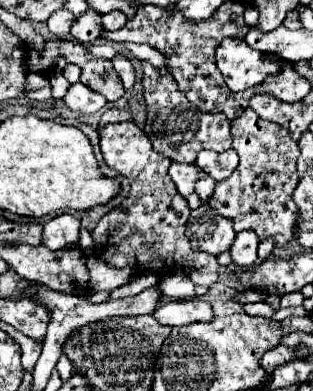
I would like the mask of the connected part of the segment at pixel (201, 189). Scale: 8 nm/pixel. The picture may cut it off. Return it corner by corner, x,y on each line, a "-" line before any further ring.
201,171
201,177
199,177
197,183
195,183
195,193
201,197
203,203
207,203
209,193
213,191
213,185
215,185
215,181
213,181
205,171

